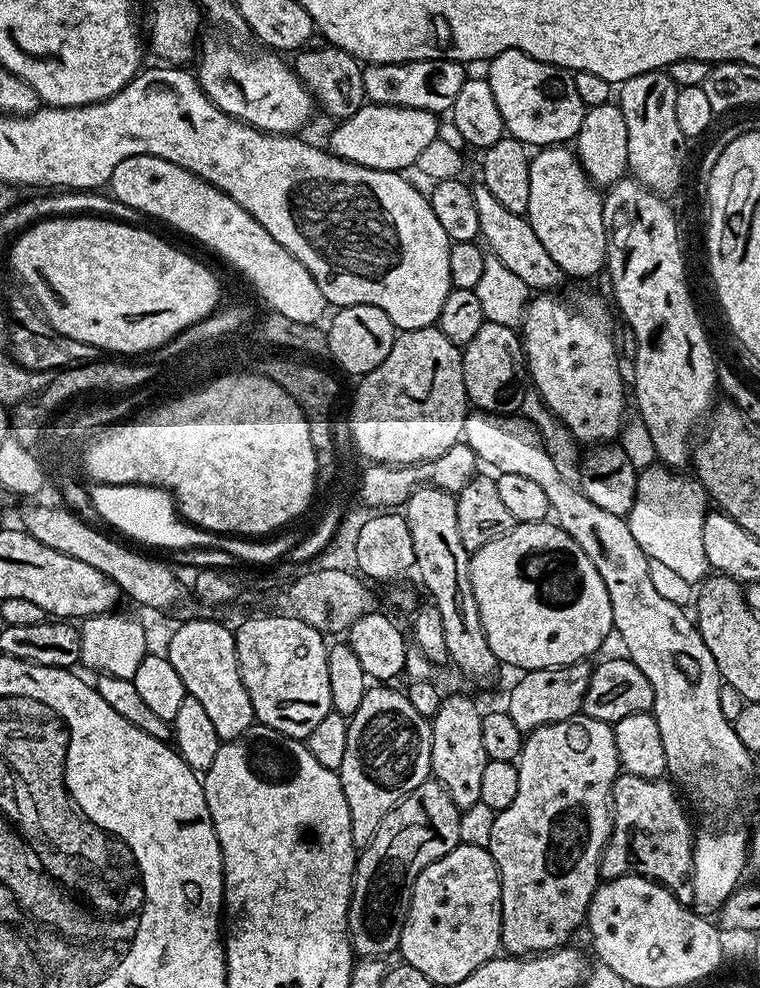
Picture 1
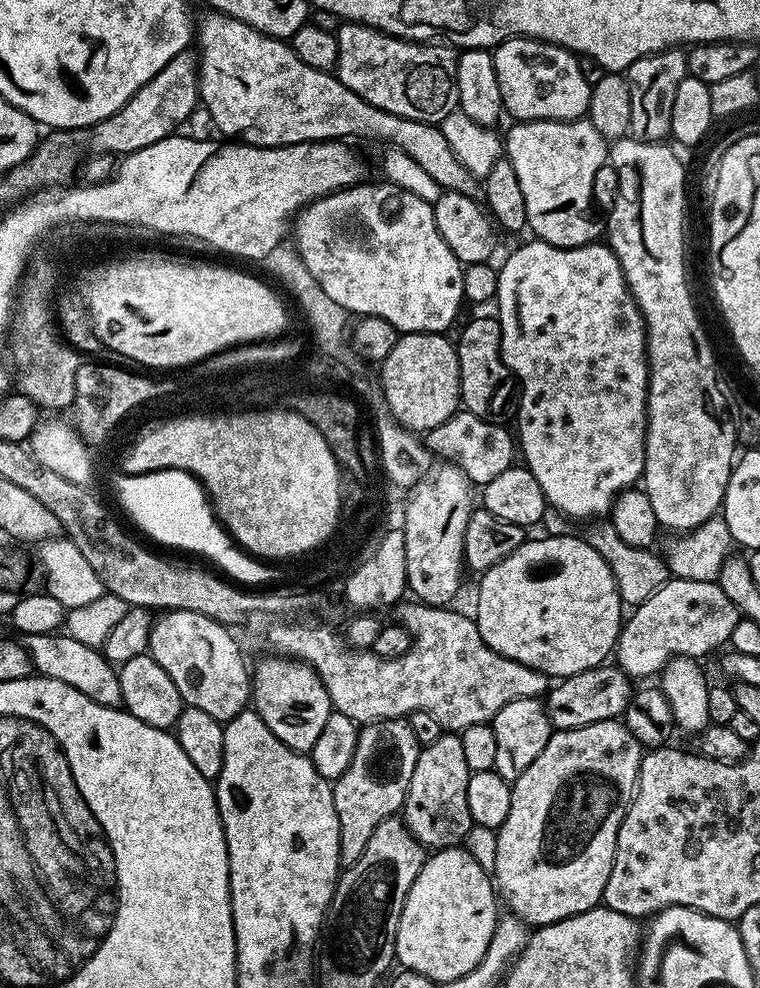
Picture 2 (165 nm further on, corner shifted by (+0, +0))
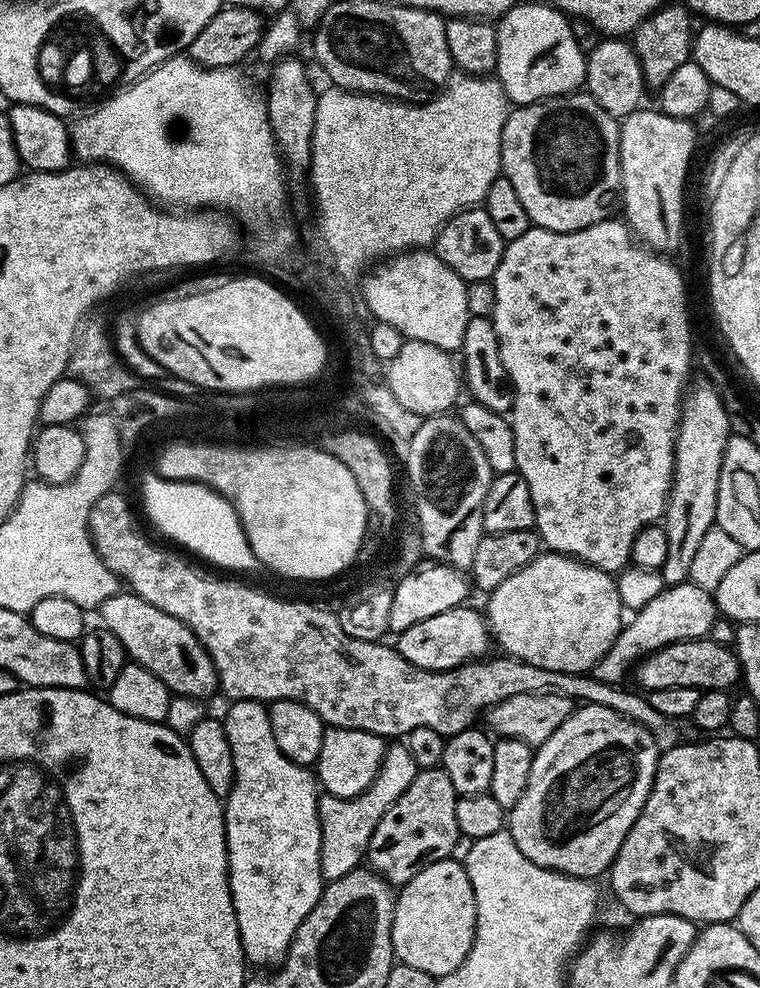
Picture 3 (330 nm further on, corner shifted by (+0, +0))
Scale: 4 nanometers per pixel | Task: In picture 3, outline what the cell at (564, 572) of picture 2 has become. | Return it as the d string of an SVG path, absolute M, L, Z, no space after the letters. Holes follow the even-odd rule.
M551 550L545 551L532 559L526 566L522 566L522 570L518 570L518 574L510 574L510 578L506 578L506 582L502 582L502 586L498 586L487 597L488 612L486 611L486 619L488 622L488 631L491 639L501 644L503 651L507 655L512 656L516 660L530 663L531 666L541 667L542 670L562 671L571 673L587 673L593 669L596 663L610 650L612 644L618 638L622 620L620 620L620 612L622 613L622 605L619 600L619 592L616 589L616 580L613 573L603 572L600 568L596 568L593 564L586 564L583 560L575 560L572 556L563 556L560 552Z

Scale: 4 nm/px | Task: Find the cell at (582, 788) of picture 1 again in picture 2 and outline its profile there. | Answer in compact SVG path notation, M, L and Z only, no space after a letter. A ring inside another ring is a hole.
M619 719L606 722L594 722L590 726L578 726L565 732L553 731L552 737L546 742L546 750L526 766L524 773L512 784L512 797L510 798L510 814L506 814L506 822L495 833L496 836L496 872L494 868L494 883L499 895L509 904L511 915L523 920L525 925L539 926L541 924L553 924L559 920L570 918L574 914L582 914L586 910L597 907L603 901L606 882L610 878L610 870L616 853L618 842L618 826L622 826L622 818L626 810L632 804L632 798L636 795L636 783L638 782L638 770L642 745L636 741L634 734L630 734L628 727Z

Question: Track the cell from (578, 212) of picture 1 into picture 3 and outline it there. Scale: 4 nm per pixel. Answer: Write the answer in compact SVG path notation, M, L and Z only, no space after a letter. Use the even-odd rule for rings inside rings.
M584 90L569 92L567 96L555 96L549 100L542 100L539 104L522 104L513 107L509 111L504 129L502 130L502 142L500 143L500 167L502 175L514 185L514 191L518 193L518 198L522 206L526 206L526 214L530 214L533 225L537 228L554 230L555 232L573 232L594 226L600 220L609 219L608 207L612 203L617 203L620 192L620 125L621 121L617 117L611 116L594 97Z

